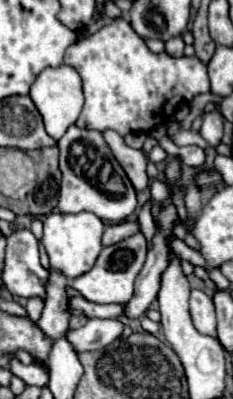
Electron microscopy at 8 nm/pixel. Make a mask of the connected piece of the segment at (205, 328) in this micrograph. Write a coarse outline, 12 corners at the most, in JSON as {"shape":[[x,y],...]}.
{"shape":[[191,290],[193,326],[217,336],[217,316],[211,296]]}

